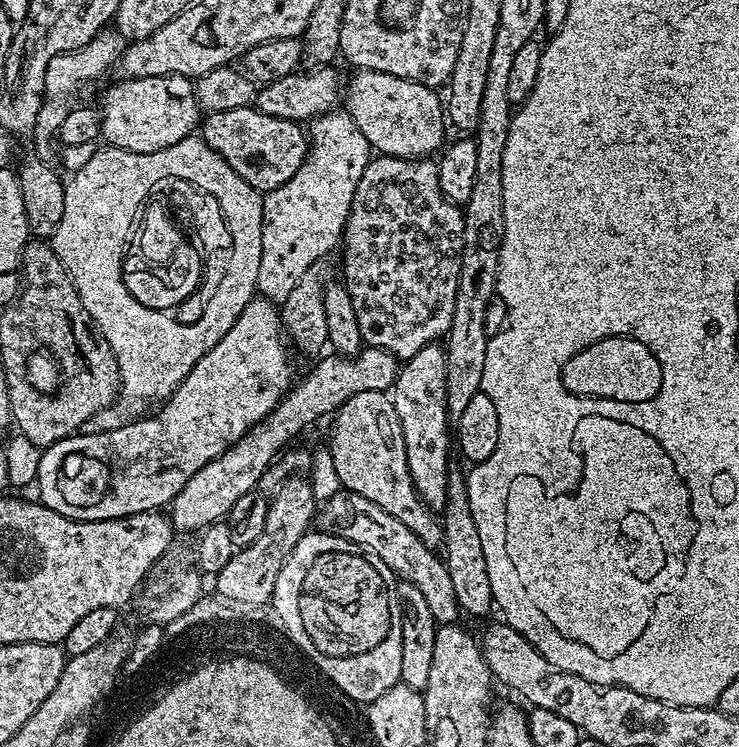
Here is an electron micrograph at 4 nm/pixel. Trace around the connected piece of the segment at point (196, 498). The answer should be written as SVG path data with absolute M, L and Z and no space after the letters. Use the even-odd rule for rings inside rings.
M365 348L359 356L338 356L324 354L315 361L316 365L304 376L304 381L293 383L288 393L278 402L278 406L262 422L254 425L241 440L230 446L218 458L206 462L172 503L166 512L175 531L197 533L215 521L225 519L228 511L242 498L242 494L257 487L262 474L277 456L284 450L284 444L298 435L307 424L320 420L323 416L331 417L337 408L342 407L354 394L374 390L388 392L396 376L400 373L401 361L394 354L381 348ZM321 359L321 360L320 360ZM320 360L320 361L319 361Z

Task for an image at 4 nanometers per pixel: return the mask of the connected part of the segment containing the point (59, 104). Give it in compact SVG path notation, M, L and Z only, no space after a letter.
M105 30L88 44L86 50L75 52L61 52L59 56L50 58L50 66L46 66L46 86L44 87L44 101L42 110L38 110L38 122L34 133L34 140L44 144L48 139L59 133L62 122L66 122L66 114L72 111L76 91L87 80L100 76L108 67L115 65L126 47L125 37L119 31Z

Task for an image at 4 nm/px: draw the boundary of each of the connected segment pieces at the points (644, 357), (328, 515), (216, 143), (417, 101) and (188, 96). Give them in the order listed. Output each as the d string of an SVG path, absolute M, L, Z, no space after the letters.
M611 336L580 348L578 354L562 366L562 386L571 396L646 402L654 399L662 386L662 366L658 366L658 358L654 358L654 354L632 336Z
M341 490L319 505L314 520L319 531L328 532L331 536L341 536L362 546L367 552L378 554L378 558L382 558L382 562L386 562L386 566L390 566L390 570L400 580L418 586L418 591L422 598L426 598L426 606L430 606L430 614L434 614L437 625L457 623L456 591L450 583L448 567L443 559L433 549L425 546L422 539L416 537L409 527L404 526L393 515L386 514L382 506L374 506L374 502L370 502L370 498L362 498L362 494Z
M255 106L207 113L202 120L202 135L210 148L222 154L222 158L242 176L243 181L261 194L275 190L298 174L299 167L308 158L310 147L309 137L297 121L270 118L270 114L262 114Z
M361 68L351 74L353 76L349 80L347 77L346 80L346 91L342 96L342 104L348 116L354 120L358 129L362 130L362 135L372 150L382 156L419 160L431 157L445 147L446 104L437 89L428 88L425 84L419 84L406 78L398 78L394 74L382 74L378 70Z
M167 75L134 78L133 80L120 78L117 81L117 84L112 84L105 90L104 97L98 101L102 118L100 134L111 147L130 150L138 154L150 154L154 150L174 146L182 138L193 135L197 131L202 120L202 109L196 101L196 89L189 77Z

